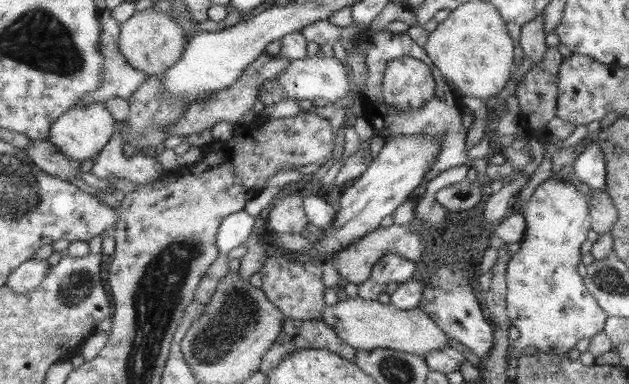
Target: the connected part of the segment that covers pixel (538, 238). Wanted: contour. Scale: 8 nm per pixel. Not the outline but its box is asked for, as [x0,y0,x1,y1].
[505,174,607,355]

